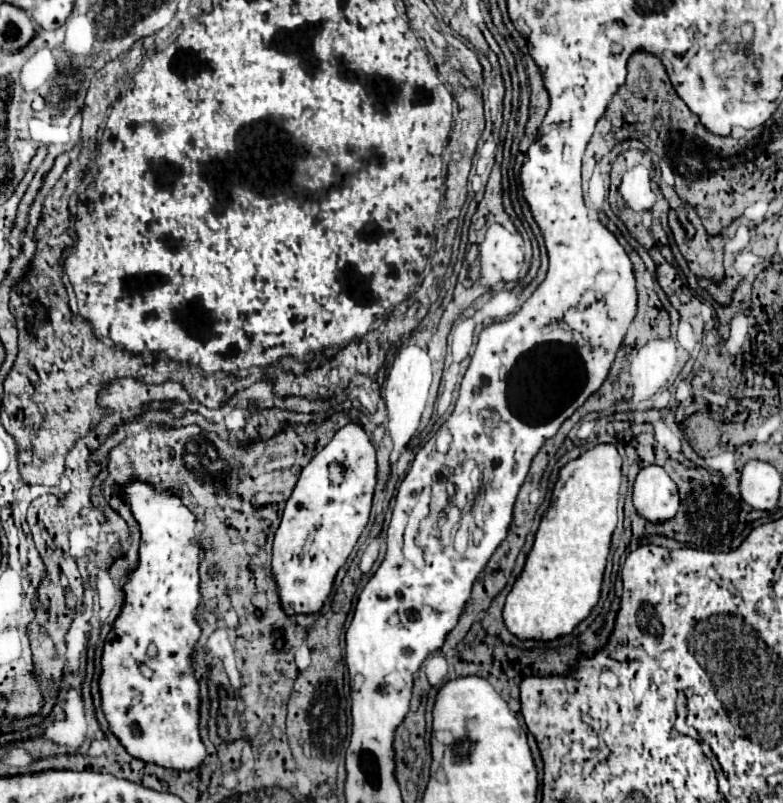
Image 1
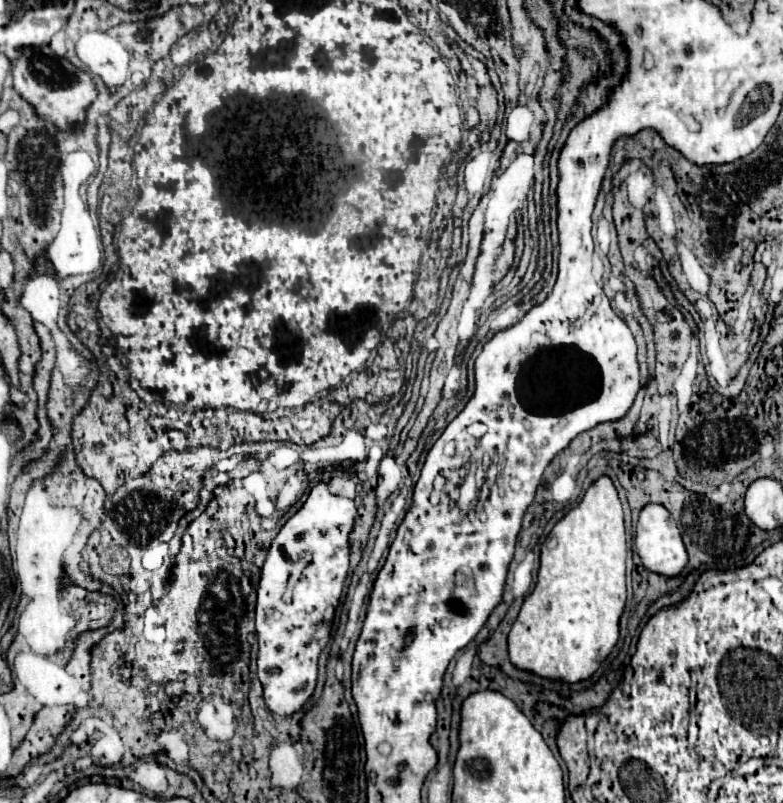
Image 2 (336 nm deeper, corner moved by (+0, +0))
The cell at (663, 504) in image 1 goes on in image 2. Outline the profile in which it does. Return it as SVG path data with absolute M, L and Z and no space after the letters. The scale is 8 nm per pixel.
M649 503L637 521L637 535L635 535L635 551L643 563L645 569L663 575L663 577L677 577L687 567L687 551L681 541L681 533L671 517L671 513L657 503Z

